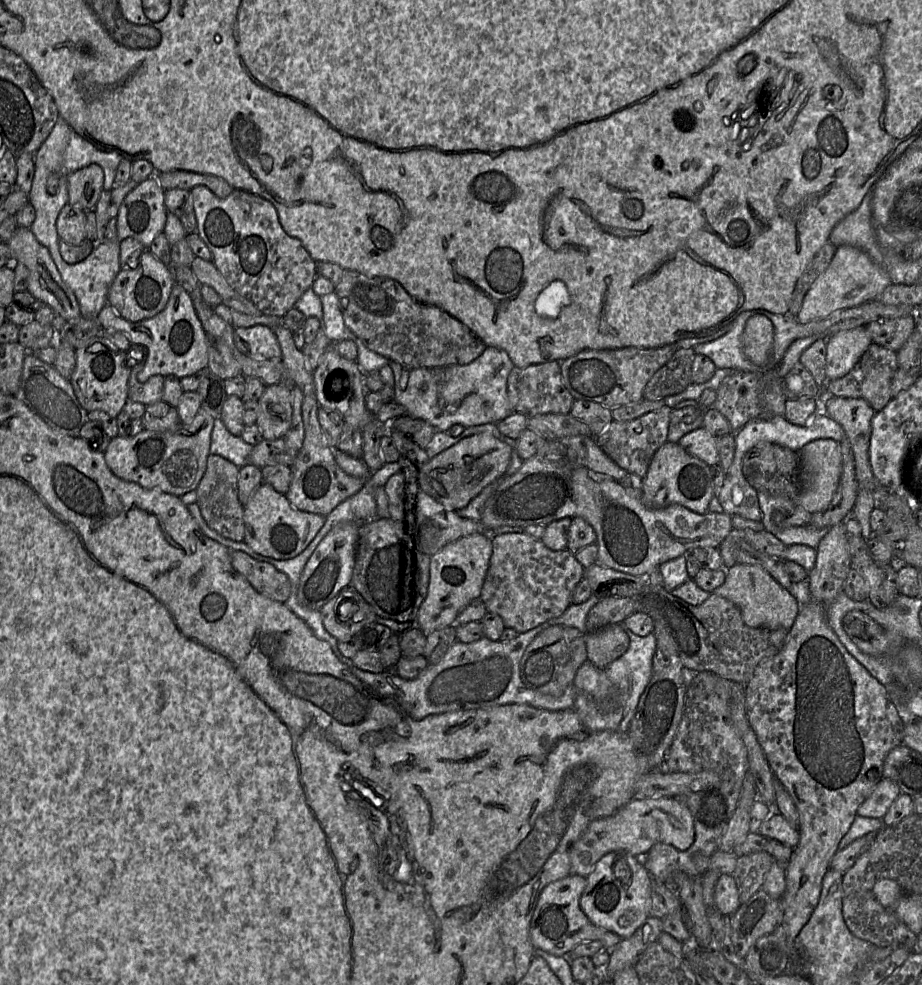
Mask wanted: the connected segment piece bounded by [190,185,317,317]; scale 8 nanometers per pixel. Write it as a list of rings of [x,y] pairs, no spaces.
[[[204,185],[195,186],[191,190],[191,197],[193,200],[193,208],[197,221],[197,233],[200,238],[205,242],[208,246],[209,250],[212,253],[212,261],[215,264],[216,268],[222,274],[222,276],[226,279],[228,284],[241,296],[248,299],[253,303],[253,305],[263,314],[263,315],[271,315],[283,317],[285,313],[294,307],[294,304],[299,300],[299,298],[303,295],[303,293],[311,288],[313,281],[317,275],[317,264],[312,259],[308,251],[305,249],[300,240],[294,237],[290,237],[282,228],[279,219],[278,213],[274,207],[274,205],[262,198],[259,195],[240,190],[234,189],[231,194],[229,194],[226,198],[217,197],[209,188]]]

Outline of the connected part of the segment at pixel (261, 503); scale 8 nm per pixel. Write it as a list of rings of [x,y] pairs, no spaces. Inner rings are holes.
[[[262,482],[244,505],[243,542],[253,551],[276,560],[288,560],[302,553],[322,528],[325,517],[294,508],[285,494]]]

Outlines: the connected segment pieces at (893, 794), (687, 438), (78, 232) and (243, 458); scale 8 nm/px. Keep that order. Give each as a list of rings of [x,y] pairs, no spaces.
[[[882,778],[870,796],[858,807],[857,815],[883,819],[889,807],[900,794],[901,790],[894,781]]]
[[[700,427],[684,435],[678,444],[689,454],[712,466],[720,462],[717,439],[705,428]]]
[[[67,204],[59,213],[56,228],[61,241],[72,246],[81,244],[86,239],[86,212]]]
[[[215,418],[211,432],[210,454],[219,455],[240,468],[248,463],[252,447],[243,441],[241,436],[232,435],[220,418]]]

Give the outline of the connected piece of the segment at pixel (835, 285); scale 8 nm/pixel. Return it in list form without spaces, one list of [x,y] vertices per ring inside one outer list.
[[[842,245],[836,249],[828,267],[806,293],[796,319],[801,324],[807,324],[826,318],[838,310],[874,301],[891,284],[888,272],[875,263],[868,254],[854,246]]]

